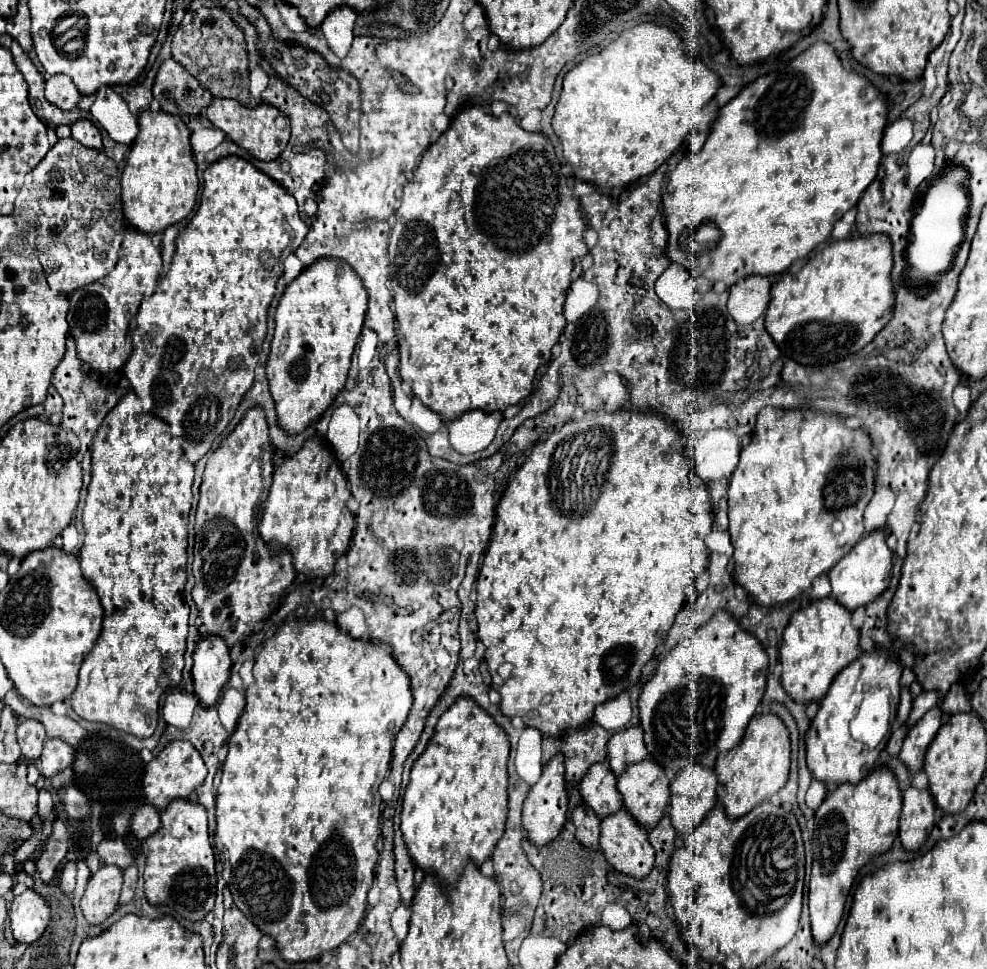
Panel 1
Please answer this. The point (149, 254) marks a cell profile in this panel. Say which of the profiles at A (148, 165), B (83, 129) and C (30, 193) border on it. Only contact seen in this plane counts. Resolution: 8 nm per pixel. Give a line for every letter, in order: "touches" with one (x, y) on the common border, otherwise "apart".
A: touches (138, 230)
B: apart
C: touches (105, 274)

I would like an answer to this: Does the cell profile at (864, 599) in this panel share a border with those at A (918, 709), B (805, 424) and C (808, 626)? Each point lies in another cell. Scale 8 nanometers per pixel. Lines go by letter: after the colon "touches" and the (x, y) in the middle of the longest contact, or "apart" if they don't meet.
A: apart
B: touches (846, 554)
C: touches (840, 603)

